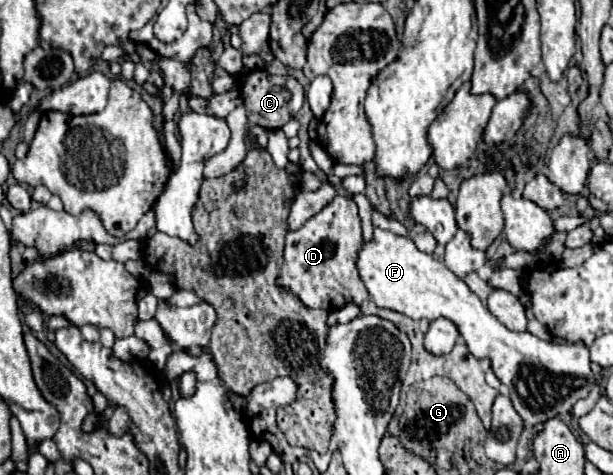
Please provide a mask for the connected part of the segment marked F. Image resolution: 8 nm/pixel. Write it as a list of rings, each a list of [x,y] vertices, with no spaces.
[[[374,229],[374,239],[370,243],[364,243],[364,247],[358,253],[358,269],[360,269],[360,277],[366,283],[366,289],[372,297],[372,301],[378,307],[404,313],[406,317],[410,317],[414,321],[420,321],[422,317],[428,321],[434,321],[440,317],[450,319],[456,325],[458,333],[464,337],[468,351],[476,359],[490,359],[494,375],[508,387],[510,401],[524,421],[524,431],[522,431],[520,441],[518,441],[518,457],[520,459],[524,459],[528,455],[528,447],[532,443],[534,429],[540,423],[548,421],[550,417],[568,413],[572,409],[572,405],[576,401],[588,397],[590,389],[594,387],[596,375],[590,369],[590,355],[588,355],[586,345],[582,345],[582,343],[556,343],[554,339],[544,341],[544,339],[540,339],[528,331],[510,331],[490,313],[486,303],[474,291],[470,291],[470,287],[444,265],[444,261],[436,259],[430,253],[420,251],[410,237],[400,237],[400,235],[394,235],[390,231]]]

